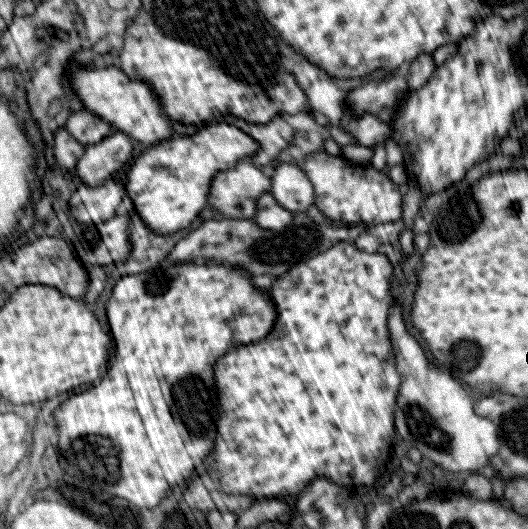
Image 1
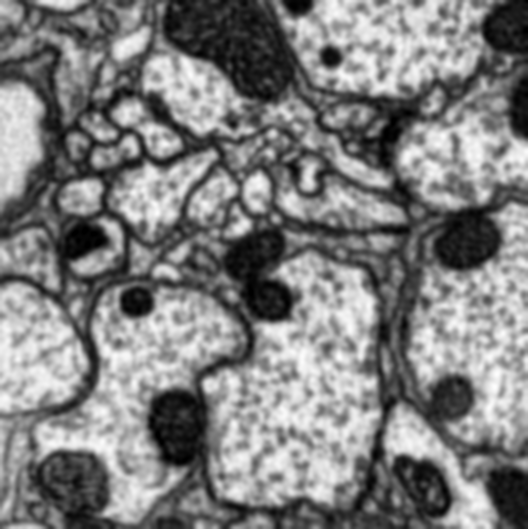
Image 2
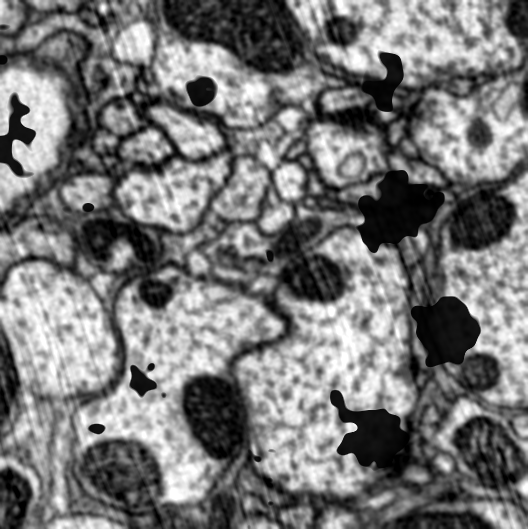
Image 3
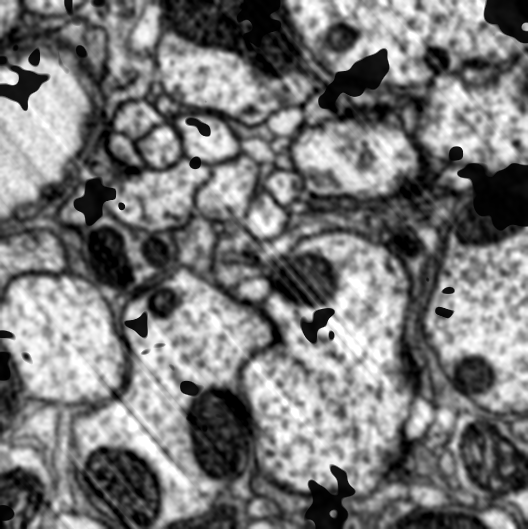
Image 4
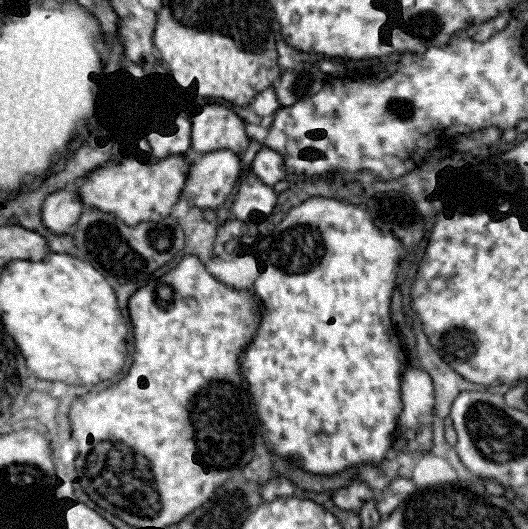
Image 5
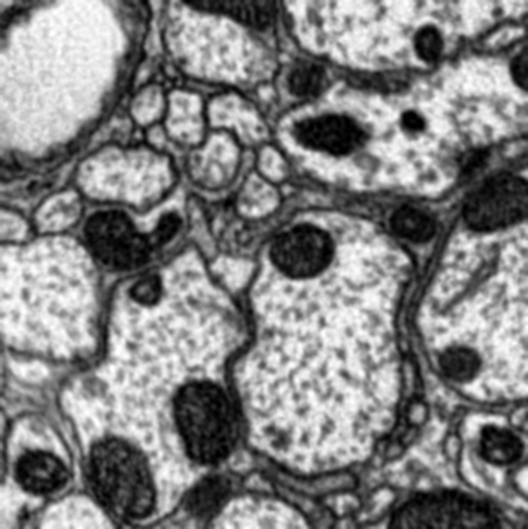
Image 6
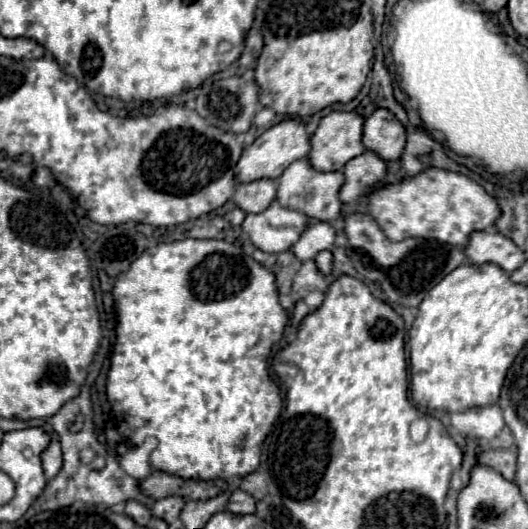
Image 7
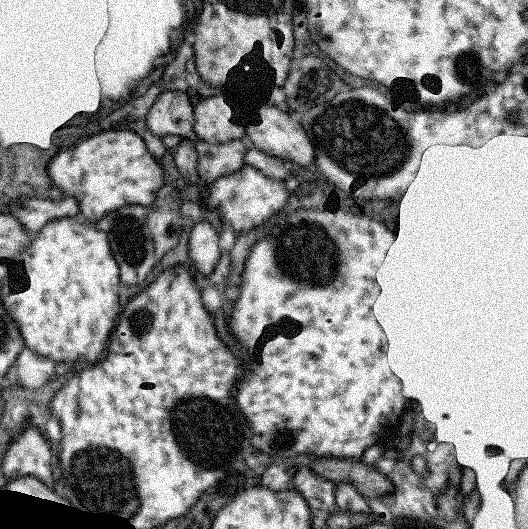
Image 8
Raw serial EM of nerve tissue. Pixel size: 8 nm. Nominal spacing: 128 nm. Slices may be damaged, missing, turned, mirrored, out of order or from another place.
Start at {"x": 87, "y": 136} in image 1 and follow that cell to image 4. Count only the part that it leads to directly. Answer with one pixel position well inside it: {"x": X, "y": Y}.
{"x": 136, "y": 119}

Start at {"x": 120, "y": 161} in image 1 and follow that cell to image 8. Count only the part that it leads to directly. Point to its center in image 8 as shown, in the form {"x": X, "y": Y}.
{"x": 220, "y": 119}

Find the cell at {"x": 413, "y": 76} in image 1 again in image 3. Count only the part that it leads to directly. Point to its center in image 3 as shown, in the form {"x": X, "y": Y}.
{"x": 460, "y": 87}

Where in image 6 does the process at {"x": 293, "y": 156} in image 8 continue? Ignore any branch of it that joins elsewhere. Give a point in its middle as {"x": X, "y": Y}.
{"x": 234, "y": 112}

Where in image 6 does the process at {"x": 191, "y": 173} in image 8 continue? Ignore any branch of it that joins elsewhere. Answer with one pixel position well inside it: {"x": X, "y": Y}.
{"x": 156, "y": 137}

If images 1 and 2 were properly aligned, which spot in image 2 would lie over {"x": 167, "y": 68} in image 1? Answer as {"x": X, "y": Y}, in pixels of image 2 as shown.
{"x": 181, "y": 81}

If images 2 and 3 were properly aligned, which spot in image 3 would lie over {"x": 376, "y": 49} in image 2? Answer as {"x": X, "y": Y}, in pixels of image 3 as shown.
{"x": 389, "y": 30}

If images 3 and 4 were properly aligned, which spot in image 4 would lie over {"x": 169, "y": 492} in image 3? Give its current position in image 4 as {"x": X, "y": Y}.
{"x": 166, "y": 501}

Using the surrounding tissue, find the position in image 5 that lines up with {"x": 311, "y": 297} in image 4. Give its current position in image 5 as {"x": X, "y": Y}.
{"x": 301, "y": 267}

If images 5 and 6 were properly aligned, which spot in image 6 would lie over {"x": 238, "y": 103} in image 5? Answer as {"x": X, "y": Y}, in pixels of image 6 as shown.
{"x": 244, "y": 88}

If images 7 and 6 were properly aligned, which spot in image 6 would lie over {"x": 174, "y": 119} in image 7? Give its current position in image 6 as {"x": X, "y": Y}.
{"x": 343, "y": 96}

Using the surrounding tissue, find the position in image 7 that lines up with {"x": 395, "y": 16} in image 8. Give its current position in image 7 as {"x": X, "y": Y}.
{"x": 161, "y": 24}

